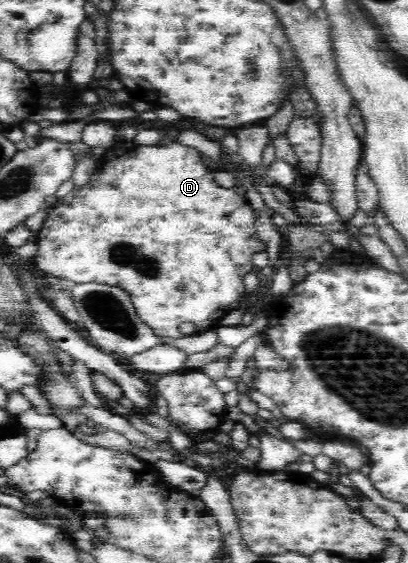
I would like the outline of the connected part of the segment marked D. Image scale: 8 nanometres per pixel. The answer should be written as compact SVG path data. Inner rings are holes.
M120 139L116 144L105 148L105 152L99 158L98 168L91 174L89 182L85 186L76 188L71 196L65 198L61 204L49 209L47 221L36 238L38 251L34 260L39 270L44 274L68 278L73 282L104 282L111 286L120 286L131 295L138 317L156 335L181 338L185 336L179 329L179 325L183 322L195 324L195 332L192 335L200 335L213 330L219 321L231 312L231 304L239 300L241 294L245 292L243 278L255 267L251 257L255 252L266 250L266 244L256 236L255 213L246 197L239 196L234 189L224 188L217 184L200 156L201 153L196 149L177 142L168 142L165 145L141 145Z

